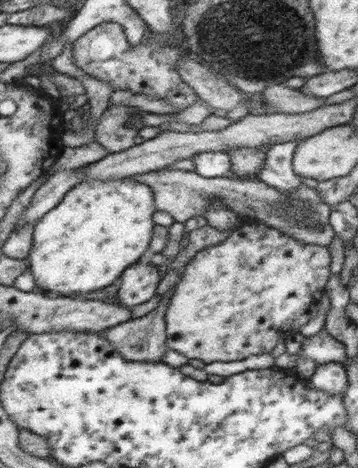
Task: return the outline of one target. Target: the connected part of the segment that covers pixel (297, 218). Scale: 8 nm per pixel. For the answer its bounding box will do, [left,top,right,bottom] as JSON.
[131,169,335,246]

